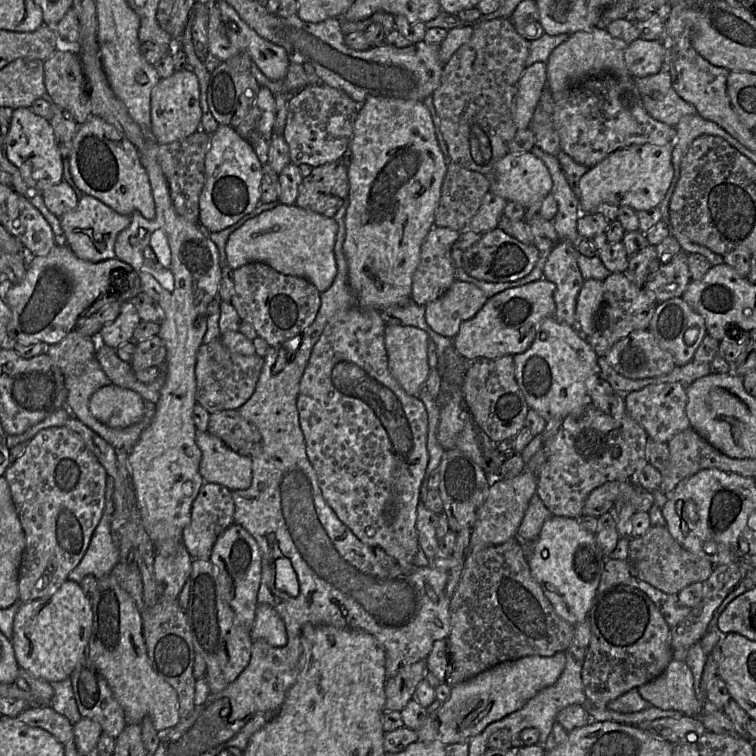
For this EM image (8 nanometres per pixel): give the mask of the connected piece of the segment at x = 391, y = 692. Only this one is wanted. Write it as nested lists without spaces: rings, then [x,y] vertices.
[[[425,659],[401,667],[394,677],[389,678],[385,687],[386,711],[401,712],[414,699],[416,689],[427,672]]]

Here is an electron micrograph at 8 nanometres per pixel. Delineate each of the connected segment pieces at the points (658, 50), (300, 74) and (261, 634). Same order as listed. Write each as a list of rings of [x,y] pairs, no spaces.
[[[636,39],[624,52],[627,71],[633,78],[657,74],[664,60],[664,47],[661,40]]]
[[[253,61],[250,72],[260,86],[268,87],[274,95],[278,93],[293,94],[308,85],[308,77],[301,64],[290,62],[286,76],[282,80],[269,79]]]
[[[258,603],[251,637],[253,641],[263,640],[273,647],[287,644],[285,624],[272,606]]]

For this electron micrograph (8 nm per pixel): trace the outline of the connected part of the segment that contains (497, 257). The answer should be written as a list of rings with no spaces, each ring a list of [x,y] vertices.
[[[500,227],[482,234],[478,242],[463,251],[463,268],[467,274],[489,282],[507,282],[529,274],[540,258],[534,244],[526,244],[509,235]]]

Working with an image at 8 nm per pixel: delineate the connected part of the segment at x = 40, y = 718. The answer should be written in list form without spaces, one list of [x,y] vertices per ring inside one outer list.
[[[51,705],[30,707],[21,712],[16,719],[48,731],[63,744],[70,740],[74,741],[74,725],[67,717],[56,712]]]

